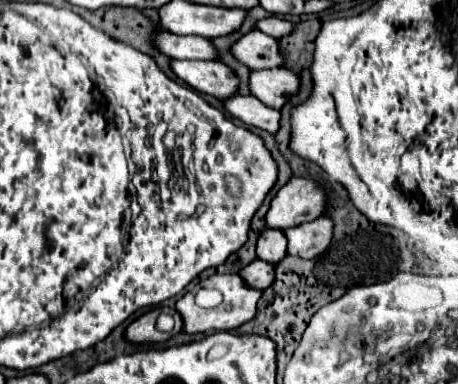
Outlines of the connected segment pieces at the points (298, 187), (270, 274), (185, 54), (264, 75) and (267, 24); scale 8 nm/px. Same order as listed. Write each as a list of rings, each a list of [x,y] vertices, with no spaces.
[[[291,178],[273,198],[265,216],[267,228],[291,228],[323,216],[327,210],[327,192],[309,178]]]
[[[257,258],[249,266],[245,266],[239,274],[249,286],[253,286],[257,290],[265,290],[275,280],[275,266]]]
[[[157,32],[155,46],[177,60],[217,60],[219,52],[211,40],[201,36],[177,36],[171,32]]]
[[[271,68],[271,70],[255,70],[249,80],[251,94],[257,96],[263,104],[281,110],[287,100],[299,92],[301,78],[289,68]]]
[[[271,16],[271,18],[265,18],[265,20],[259,20],[257,22],[257,28],[273,38],[283,38],[283,36],[289,36],[293,32],[293,22],[289,20],[281,20],[277,16]]]

